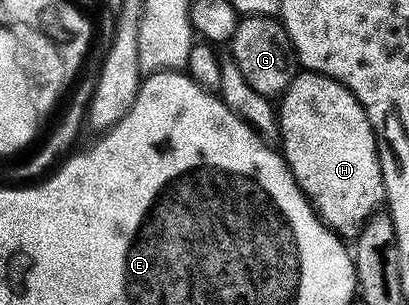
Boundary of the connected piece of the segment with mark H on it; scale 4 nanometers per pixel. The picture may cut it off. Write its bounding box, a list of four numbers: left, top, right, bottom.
[277,70,385,238]

